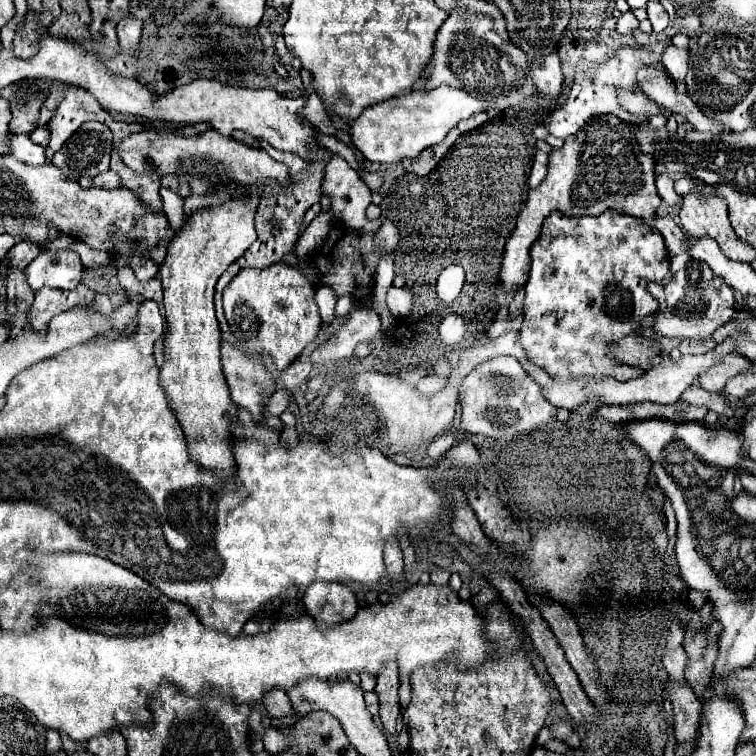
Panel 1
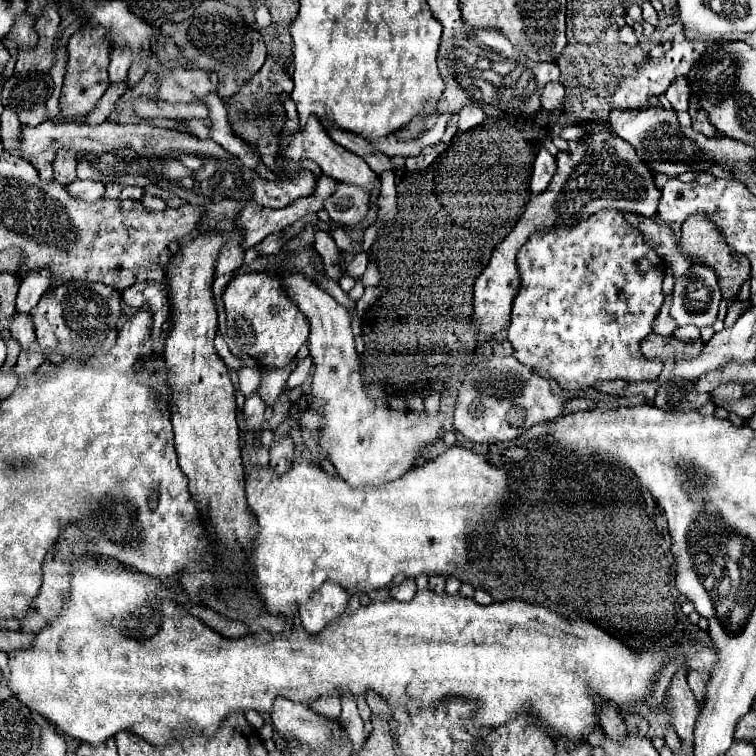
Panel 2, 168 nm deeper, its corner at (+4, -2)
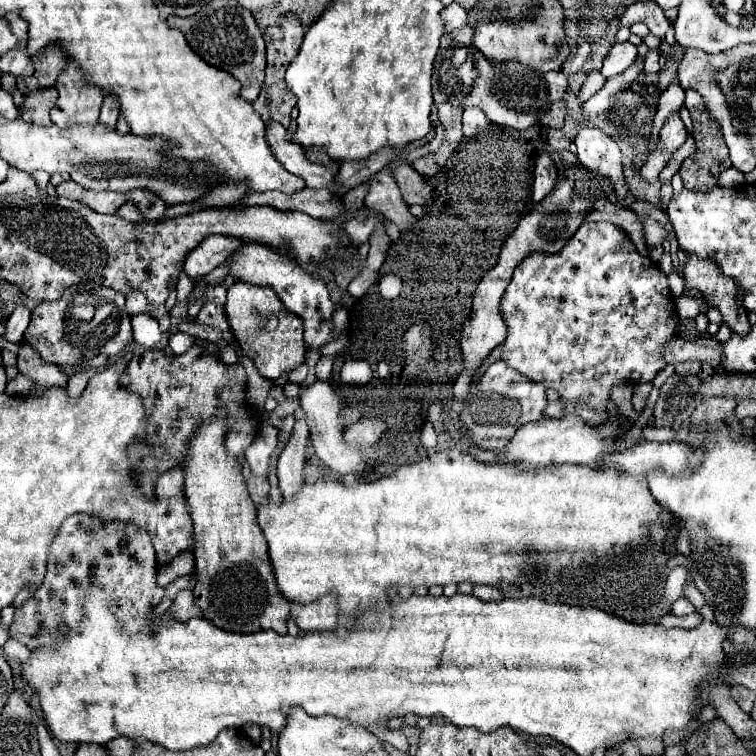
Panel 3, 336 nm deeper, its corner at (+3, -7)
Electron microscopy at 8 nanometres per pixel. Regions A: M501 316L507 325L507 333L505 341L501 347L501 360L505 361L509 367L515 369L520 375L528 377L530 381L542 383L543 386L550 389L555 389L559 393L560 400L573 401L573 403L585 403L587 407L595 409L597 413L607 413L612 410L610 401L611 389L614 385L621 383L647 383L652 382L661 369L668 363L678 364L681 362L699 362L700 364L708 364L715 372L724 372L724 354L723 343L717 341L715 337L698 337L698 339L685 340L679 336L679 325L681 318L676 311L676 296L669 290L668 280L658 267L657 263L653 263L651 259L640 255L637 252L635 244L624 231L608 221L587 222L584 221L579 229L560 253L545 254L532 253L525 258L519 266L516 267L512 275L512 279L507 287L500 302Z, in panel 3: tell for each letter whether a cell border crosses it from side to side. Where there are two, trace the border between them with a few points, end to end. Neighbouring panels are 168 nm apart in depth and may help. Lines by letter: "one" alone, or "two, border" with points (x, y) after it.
A: two, border (678, 336), (673, 338), (663, 348), (663, 358), (667, 363)

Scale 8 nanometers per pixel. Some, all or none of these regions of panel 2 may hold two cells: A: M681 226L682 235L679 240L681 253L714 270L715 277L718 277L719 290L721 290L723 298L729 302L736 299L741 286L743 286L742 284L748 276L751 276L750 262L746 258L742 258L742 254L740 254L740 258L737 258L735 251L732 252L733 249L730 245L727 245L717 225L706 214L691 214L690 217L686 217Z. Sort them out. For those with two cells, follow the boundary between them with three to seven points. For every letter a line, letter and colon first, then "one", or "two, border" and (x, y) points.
A: one

